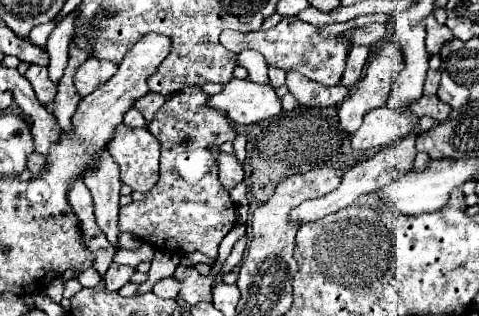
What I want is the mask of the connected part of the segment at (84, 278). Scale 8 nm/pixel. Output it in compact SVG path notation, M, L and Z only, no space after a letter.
M90 267L80 273L77 279L83 287L93 287L96 286L103 277L101 278L101 275L95 270L95 268Z

